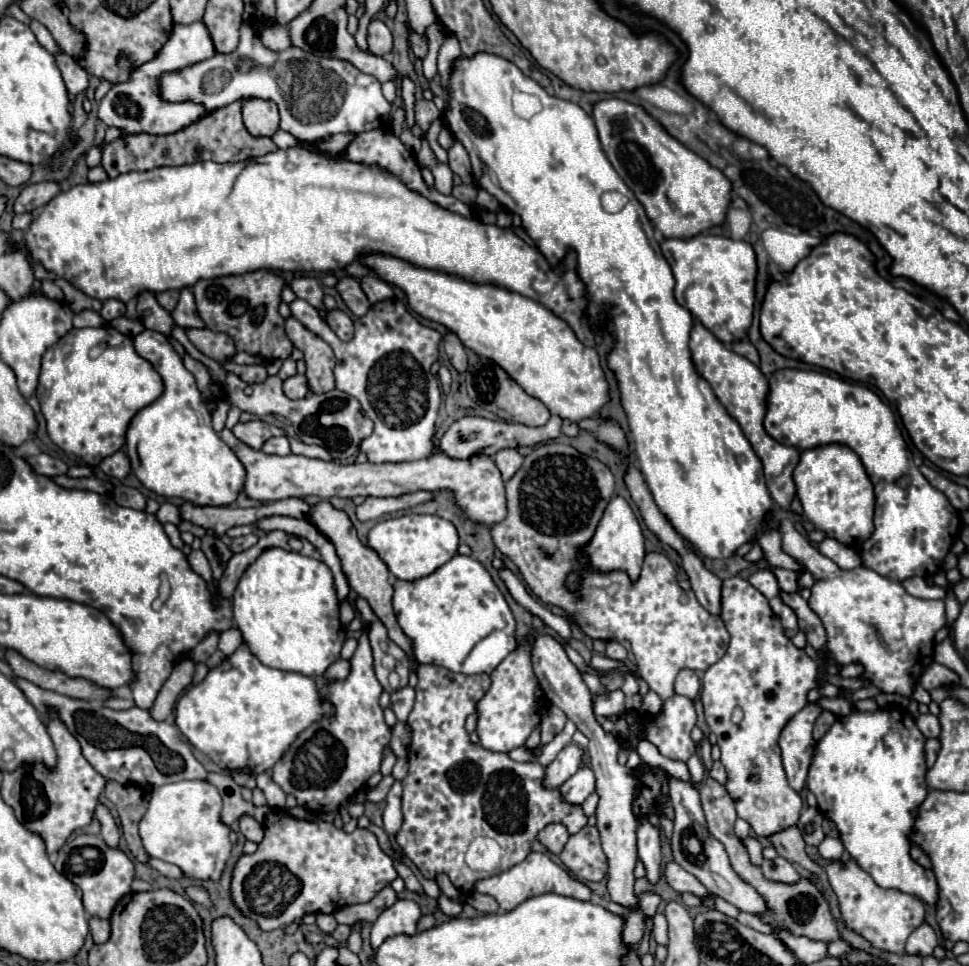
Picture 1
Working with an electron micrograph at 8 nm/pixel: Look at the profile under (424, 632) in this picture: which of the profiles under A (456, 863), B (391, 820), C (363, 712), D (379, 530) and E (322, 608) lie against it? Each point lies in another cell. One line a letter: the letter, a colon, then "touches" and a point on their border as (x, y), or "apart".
A: touches (452, 671)
B: apart
C: apart
D: touches (426, 575)
E: apart

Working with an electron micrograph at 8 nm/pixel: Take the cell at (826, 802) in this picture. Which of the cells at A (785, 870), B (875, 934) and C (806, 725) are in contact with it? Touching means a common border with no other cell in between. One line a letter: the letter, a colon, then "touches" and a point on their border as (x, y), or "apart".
A: apart
B: touches (885, 887)
C: touches (810, 763)

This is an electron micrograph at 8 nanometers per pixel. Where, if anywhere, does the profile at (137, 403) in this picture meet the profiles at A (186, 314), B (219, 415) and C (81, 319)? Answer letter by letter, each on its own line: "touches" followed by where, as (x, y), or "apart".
A: apart
B: apart
C: touches (91, 327)

